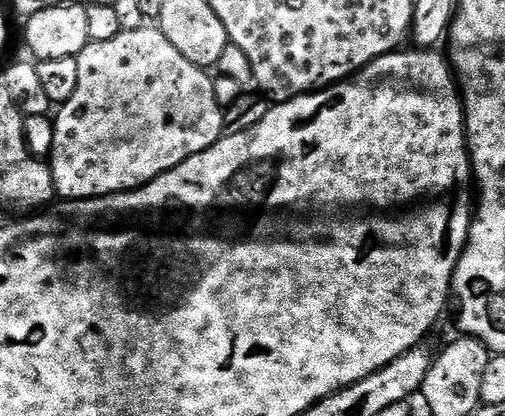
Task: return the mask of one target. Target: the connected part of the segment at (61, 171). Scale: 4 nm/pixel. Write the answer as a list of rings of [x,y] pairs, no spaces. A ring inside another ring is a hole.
[[[158,27],[121,31],[109,42],[92,40],[79,51],[78,57],[77,91],[54,113],[55,133],[49,157],[56,193],[64,201],[132,192],[173,170],[185,158],[201,154],[201,150],[213,146],[224,135],[223,109],[213,98],[212,73],[189,62]]]

